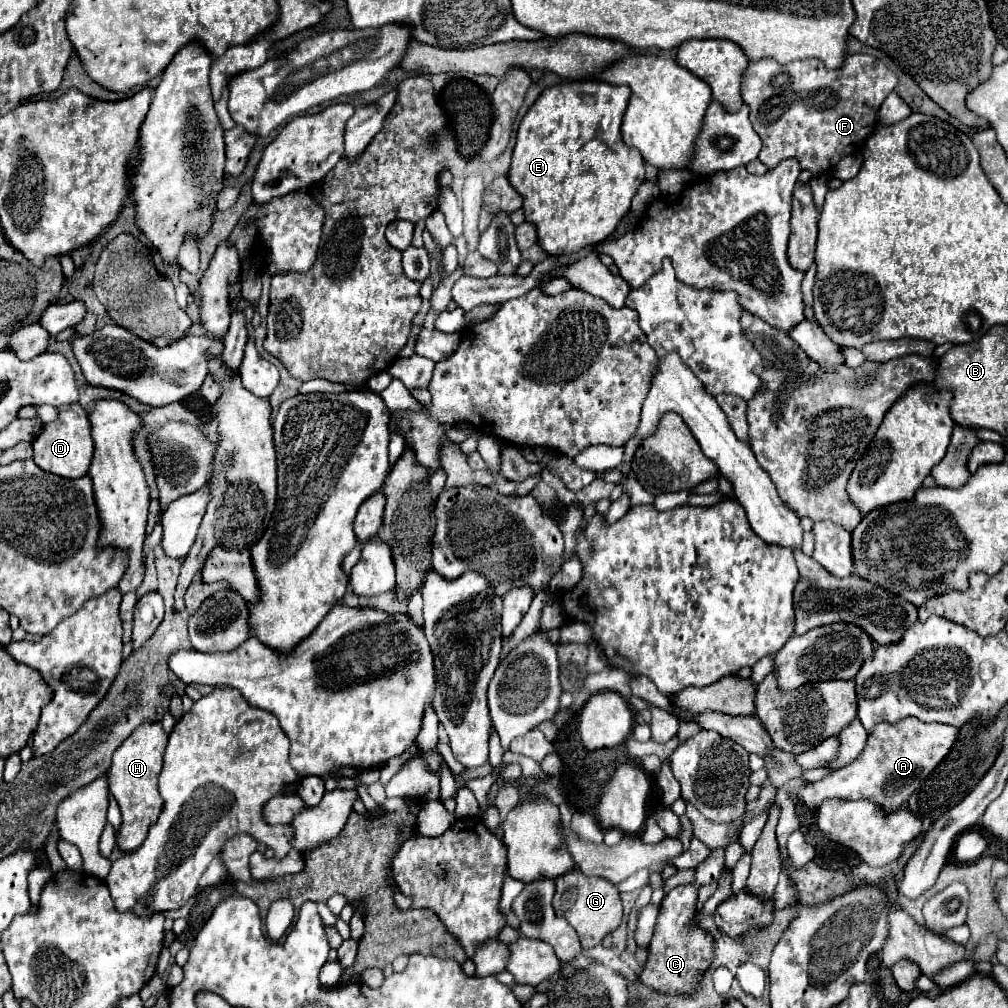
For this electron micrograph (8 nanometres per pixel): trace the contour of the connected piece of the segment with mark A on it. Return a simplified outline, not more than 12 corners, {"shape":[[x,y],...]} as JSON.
{"shape":[[916,717],[876,725],[850,765],[794,797],[900,809],[958,729]]}

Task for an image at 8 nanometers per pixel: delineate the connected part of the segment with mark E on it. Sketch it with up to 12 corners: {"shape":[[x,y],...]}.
{"shape":[[546,87],[510,183],[546,253],[610,237],[644,181],[630,89]]}

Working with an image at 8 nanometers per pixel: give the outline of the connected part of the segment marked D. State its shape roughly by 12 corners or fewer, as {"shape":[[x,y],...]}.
{"shape":[[80,403],[32,441],[34,461],[68,479],[88,473],[94,443]]}

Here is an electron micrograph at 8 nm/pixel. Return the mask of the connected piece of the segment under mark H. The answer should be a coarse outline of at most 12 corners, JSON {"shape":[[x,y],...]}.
{"shape":[[144,721],[114,753],[110,793],[124,851],[146,839],[162,811],[158,775],[168,743]]}

